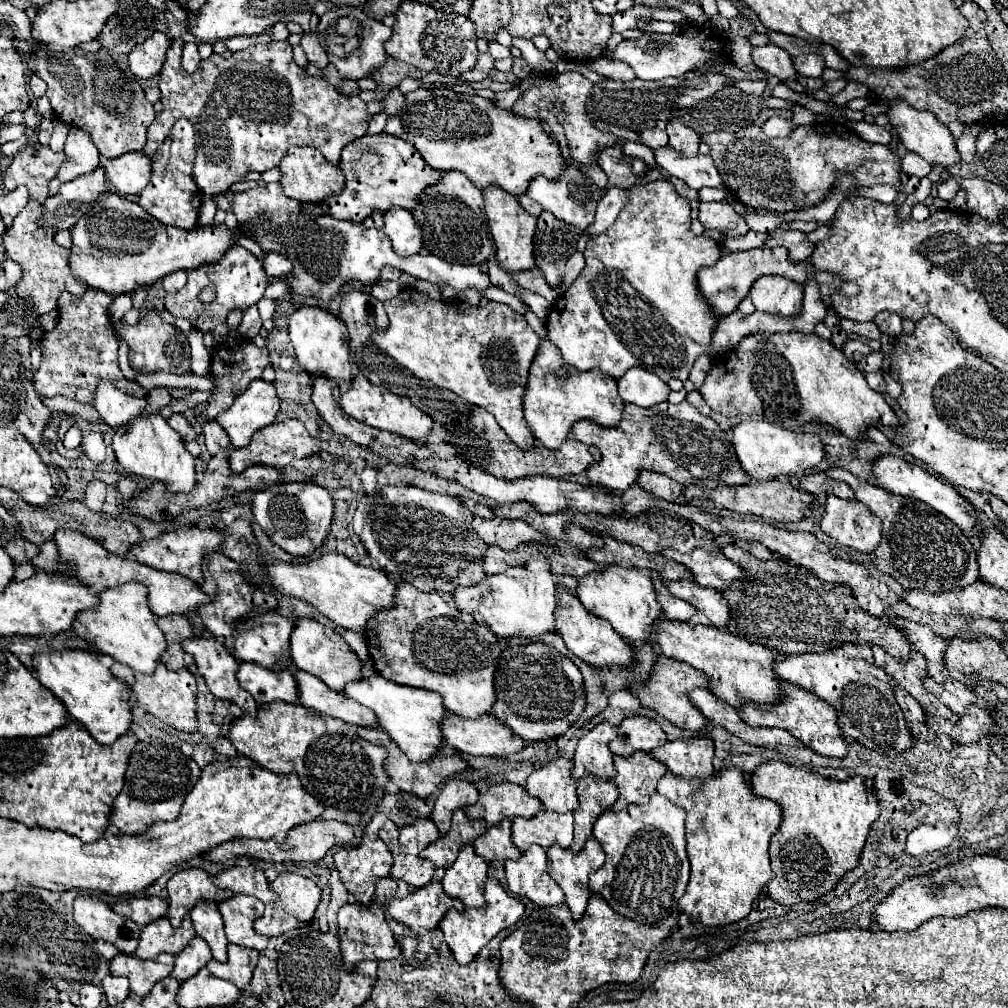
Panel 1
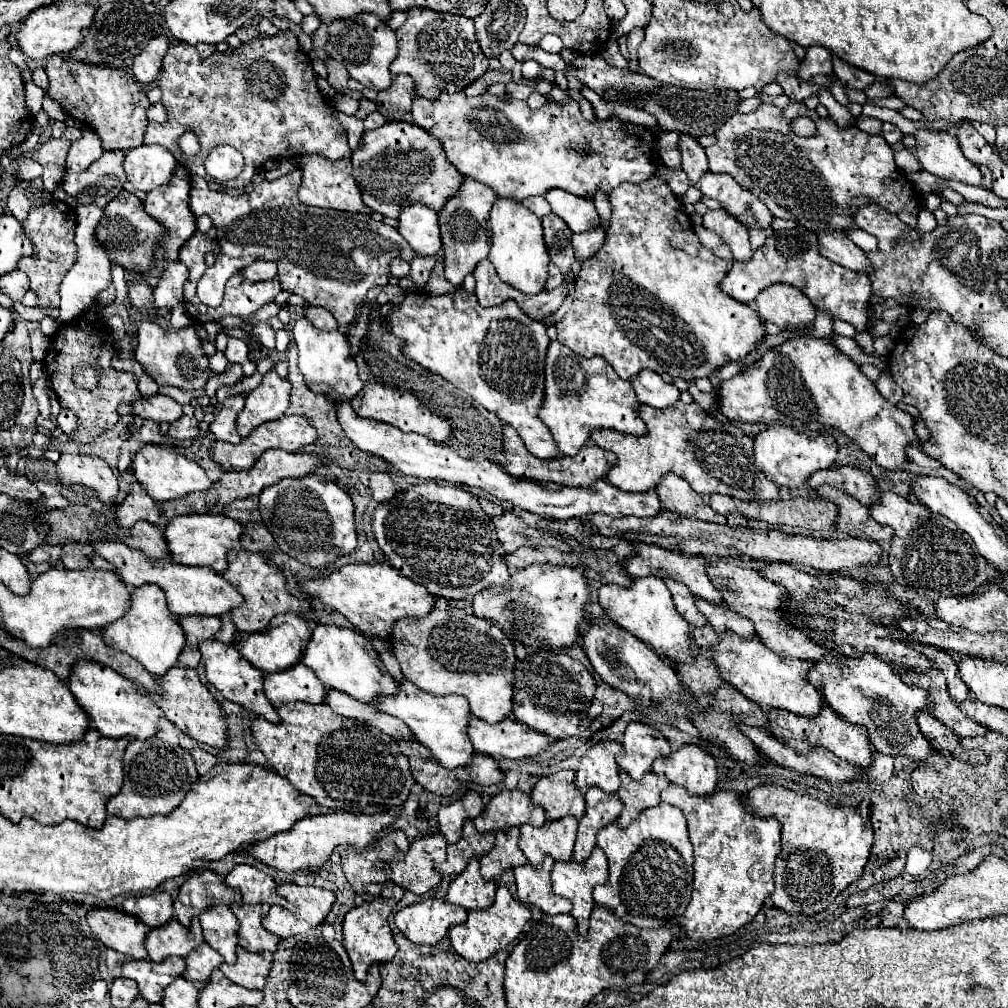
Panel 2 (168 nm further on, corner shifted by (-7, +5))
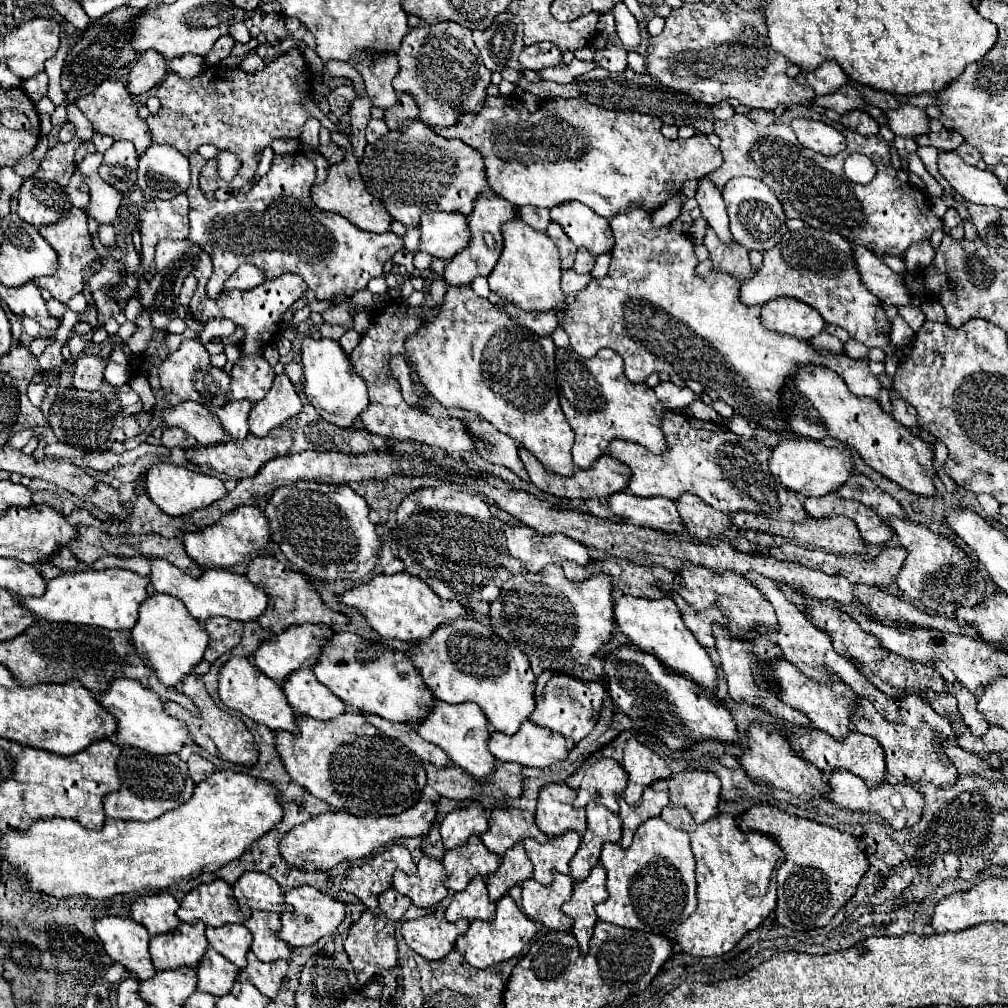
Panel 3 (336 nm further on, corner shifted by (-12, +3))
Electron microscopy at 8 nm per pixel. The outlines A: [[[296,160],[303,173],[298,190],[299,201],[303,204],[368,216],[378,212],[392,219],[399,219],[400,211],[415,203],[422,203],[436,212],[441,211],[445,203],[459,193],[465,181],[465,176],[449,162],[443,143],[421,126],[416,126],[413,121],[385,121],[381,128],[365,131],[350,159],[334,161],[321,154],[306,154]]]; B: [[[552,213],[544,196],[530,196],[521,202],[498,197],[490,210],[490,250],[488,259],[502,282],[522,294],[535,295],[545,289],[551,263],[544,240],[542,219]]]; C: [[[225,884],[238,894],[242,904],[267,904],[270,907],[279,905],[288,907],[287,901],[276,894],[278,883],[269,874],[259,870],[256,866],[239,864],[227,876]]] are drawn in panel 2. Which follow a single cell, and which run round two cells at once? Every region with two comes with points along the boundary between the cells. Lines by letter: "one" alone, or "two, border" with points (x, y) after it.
A: two, border (350, 159), (351, 175), (358, 187), (361, 199), (373, 211)
B: two, border (520, 203), (531, 210), (541, 219)
C: one

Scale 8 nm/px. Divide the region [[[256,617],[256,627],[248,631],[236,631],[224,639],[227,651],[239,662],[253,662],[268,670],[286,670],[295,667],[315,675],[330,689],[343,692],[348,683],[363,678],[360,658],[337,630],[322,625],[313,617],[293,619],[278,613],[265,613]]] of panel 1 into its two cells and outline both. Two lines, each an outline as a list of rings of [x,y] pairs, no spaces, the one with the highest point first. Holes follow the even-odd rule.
[[[265,613],[256,617],[256,627],[248,631],[236,631],[224,639],[227,651],[239,662],[253,662],[257,666],[266,667],[268,670],[292,669],[290,658],[290,639],[295,622],[293,619],[283,617],[278,613]]]
[[[300,617],[295,621],[290,639],[290,658],[292,667],[307,671],[326,683],[330,689],[343,692],[348,683],[363,678],[360,658],[348,643],[342,639],[337,630],[322,625],[313,617]]]

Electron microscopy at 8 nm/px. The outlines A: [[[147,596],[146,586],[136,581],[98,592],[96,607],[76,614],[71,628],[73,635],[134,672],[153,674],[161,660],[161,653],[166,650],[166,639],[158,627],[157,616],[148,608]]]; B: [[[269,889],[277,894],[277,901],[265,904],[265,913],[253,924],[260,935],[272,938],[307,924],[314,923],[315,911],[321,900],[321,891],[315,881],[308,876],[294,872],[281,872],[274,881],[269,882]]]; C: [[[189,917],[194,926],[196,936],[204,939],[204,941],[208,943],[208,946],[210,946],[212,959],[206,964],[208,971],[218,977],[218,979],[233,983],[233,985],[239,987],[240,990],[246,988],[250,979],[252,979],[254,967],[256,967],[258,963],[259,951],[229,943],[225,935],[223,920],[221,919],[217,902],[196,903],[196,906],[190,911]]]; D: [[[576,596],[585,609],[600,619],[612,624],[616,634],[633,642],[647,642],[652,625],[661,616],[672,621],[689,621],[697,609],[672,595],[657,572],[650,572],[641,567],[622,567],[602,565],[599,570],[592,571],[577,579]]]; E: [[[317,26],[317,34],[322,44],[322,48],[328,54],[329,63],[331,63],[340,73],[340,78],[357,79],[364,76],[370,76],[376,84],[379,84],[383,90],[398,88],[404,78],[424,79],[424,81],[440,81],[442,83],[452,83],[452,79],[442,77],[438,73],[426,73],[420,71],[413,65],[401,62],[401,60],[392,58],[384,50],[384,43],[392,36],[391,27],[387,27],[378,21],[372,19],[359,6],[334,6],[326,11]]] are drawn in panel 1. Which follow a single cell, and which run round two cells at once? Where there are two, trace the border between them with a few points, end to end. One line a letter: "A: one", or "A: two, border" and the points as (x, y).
A: one
B: one
C: two, border (229, 943), (226, 946), (226, 959), (223, 962), (212, 958)
D: two, border (650, 572), (648, 576), (653, 587), (655, 599), (663, 615)
E: two, border (387, 55), (383, 64), (368, 75)

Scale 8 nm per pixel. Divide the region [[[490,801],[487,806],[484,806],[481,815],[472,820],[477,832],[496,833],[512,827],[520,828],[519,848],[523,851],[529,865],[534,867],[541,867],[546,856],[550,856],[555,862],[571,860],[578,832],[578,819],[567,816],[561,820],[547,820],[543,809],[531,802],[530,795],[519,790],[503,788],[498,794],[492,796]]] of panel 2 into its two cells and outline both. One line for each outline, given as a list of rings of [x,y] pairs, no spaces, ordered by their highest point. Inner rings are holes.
[[[503,788],[490,801],[481,815],[472,820],[480,834],[520,828],[527,824],[540,828],[547,821],[543,809],[531,802],[530,795],[519,790]]]
[[[572,816],[547,820],[540,828],[520,826],[519,848],[529,865],[541,867],[546,856],[555,862],[571,860],[578,832],[578,819]]]

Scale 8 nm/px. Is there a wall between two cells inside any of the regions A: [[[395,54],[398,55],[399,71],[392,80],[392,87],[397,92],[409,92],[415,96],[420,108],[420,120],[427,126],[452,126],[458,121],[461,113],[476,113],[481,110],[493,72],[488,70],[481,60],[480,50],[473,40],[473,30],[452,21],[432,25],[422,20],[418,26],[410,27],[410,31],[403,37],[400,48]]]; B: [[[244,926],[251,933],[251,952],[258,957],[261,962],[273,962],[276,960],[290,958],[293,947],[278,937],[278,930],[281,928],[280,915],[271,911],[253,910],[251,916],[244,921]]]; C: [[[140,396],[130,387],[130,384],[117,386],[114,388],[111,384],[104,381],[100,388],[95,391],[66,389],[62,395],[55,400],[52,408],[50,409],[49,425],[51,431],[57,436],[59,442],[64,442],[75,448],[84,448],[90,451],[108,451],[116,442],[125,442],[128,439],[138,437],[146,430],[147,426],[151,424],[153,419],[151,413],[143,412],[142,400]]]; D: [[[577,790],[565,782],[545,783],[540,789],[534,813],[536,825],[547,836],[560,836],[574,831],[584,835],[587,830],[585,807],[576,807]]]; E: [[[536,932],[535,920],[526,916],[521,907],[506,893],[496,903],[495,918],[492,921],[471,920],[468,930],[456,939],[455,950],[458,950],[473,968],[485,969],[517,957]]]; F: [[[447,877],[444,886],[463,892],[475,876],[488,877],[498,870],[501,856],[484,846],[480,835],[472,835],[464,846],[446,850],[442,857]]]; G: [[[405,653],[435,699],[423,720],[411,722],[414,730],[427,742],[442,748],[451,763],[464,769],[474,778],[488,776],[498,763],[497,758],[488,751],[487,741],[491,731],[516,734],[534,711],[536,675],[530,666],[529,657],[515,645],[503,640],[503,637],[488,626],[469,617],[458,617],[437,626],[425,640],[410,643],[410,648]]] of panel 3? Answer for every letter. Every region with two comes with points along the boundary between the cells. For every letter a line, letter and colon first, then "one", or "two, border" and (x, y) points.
A: one
B: one
C: two, border (115, 388), (118, 415), (127, 416), (142, 412)
D: one
E: one
F: one
G: two, border (435, 699), (437, 698), (449, 703), (459, 703), (461, 701), (475, 703), (492, 729)

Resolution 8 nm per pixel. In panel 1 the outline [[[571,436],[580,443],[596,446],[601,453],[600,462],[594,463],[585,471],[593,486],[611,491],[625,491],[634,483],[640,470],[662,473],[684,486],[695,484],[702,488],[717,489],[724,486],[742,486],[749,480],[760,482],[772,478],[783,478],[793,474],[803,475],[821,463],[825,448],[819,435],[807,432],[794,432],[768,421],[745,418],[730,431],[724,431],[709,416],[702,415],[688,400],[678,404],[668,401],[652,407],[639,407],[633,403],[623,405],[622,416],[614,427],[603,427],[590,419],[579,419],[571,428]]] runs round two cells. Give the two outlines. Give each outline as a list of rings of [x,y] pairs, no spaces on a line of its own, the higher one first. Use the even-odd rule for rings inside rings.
[[[688,400],[678,404],[663,401],[652,407],[625,403],[616,426],[603,427],[590,419],[579,419],[572,425],[571,436],[596,446],[601,453],[600,462],[585,471],[590,483],[616,493],[637,483],[640,470],[662,473],[684,486],[695,484],[707,489],[742,486],[751,480],[734,451],[731,432],[702,415]]]
[[[745,418],[730,430],[731,443],[740,465],[751,480],[760,482],[783,478],[793,474],[803,475],[821,463],[825,448],[819,435],[794,432],[768,421]]]

